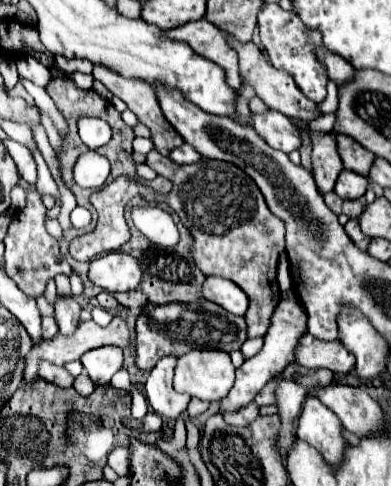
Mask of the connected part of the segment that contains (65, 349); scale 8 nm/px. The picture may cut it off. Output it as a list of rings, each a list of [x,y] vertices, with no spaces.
[[[115,316],[107,326],[99,326],[99,324],[95,324],[93,320],[81,322],[73,336],[65,338],[65,336],[57,334],[53,340],[41,342],[39,346],[33,346],[31,352],[27,354],[27,360],[25,360],[25,364],[27,364],[27,366],[25,366],[25,376],[23,376],[23,378],[25,378],[25,384],[31,384],[31,382],[37,378],[37,368],[39,368],[39,362],[41,362],[41,360],[47,360],[47,362],[51,362],[51,364],[63,366],[63,364],[67,364],[67,362],[71,362],[71,360],[79,360],[85,352],[89,352],[89,350],[93,350],[93,348],[101,348],[101,346],[121,346],[121,348],[127,348],[127,346],[129,346],[129,328],[127,328],[127,324],[125,324],[123,318]]]

